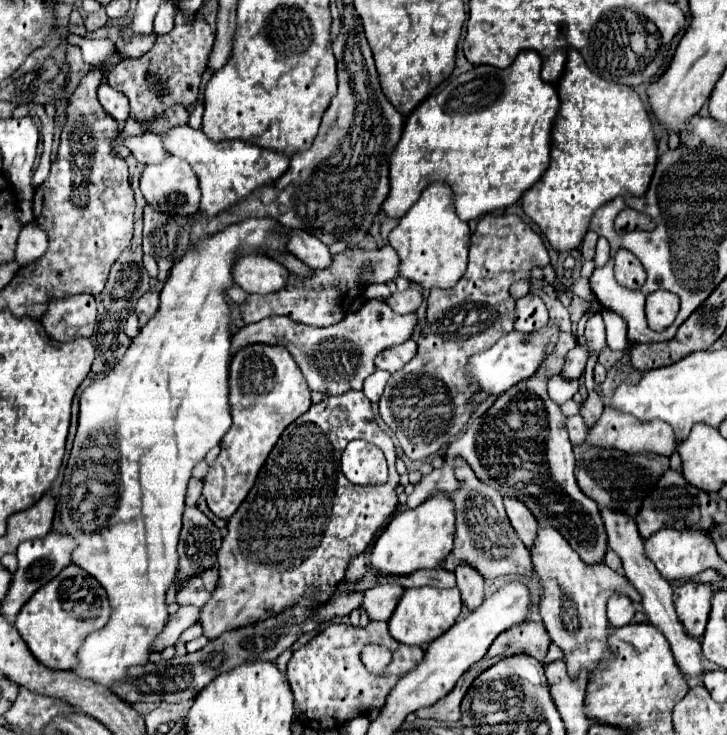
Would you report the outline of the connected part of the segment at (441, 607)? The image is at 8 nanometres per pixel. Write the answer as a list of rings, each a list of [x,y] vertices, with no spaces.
[[[432,586],[410,588],[410,590],[404,590],[398,602],[398,608],[394,610],[394,616],[388,620],[388,630],[402,644],[426,646],[438,636],[442,636],[446,630],[450,630],[460,610],[462,610],[462,600],[460,600],[458,588],[448,588],[448,590],[440,590]]]

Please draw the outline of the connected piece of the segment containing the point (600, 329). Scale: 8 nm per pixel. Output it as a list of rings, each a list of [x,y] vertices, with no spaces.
[[[594,314],[588,318],[586,322],[586,340],[588,340],[588,348],[600,352],[602,348],[606,348],[606,336],[604,336],[604,322],[602,322],[602,314]]]

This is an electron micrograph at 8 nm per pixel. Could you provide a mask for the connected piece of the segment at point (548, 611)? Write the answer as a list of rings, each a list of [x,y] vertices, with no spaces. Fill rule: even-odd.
[[[538,526],[530,554],[534,572],[540,580],[540,616],[548,636],[566,652],[564,658],[572,674],[576,674],[584,666],[592,672],[610,654],[610,650],[606,648],[608,598],[618,592],[640,602],[640,594],[632,588],[632,584],[628,584],[626,576],[616,574],[606,564],[586,566],[580,556],[570,548],[570,544],[560,536],[560,532],[556,532],[556,528]]]

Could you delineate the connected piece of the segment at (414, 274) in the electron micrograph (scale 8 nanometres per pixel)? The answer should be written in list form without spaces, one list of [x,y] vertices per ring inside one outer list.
[[[430,184],[420,200],[410,208],[410,212],[398,222],[390,232],[390,246],[400,256],[398,274],[410,282],[420,284],[426,290],[432,288],[454,288],[464,268],[468,264],[468,246],[470,246],[470,228],[462,222],[452,206],[450,190],[446,184]]]

